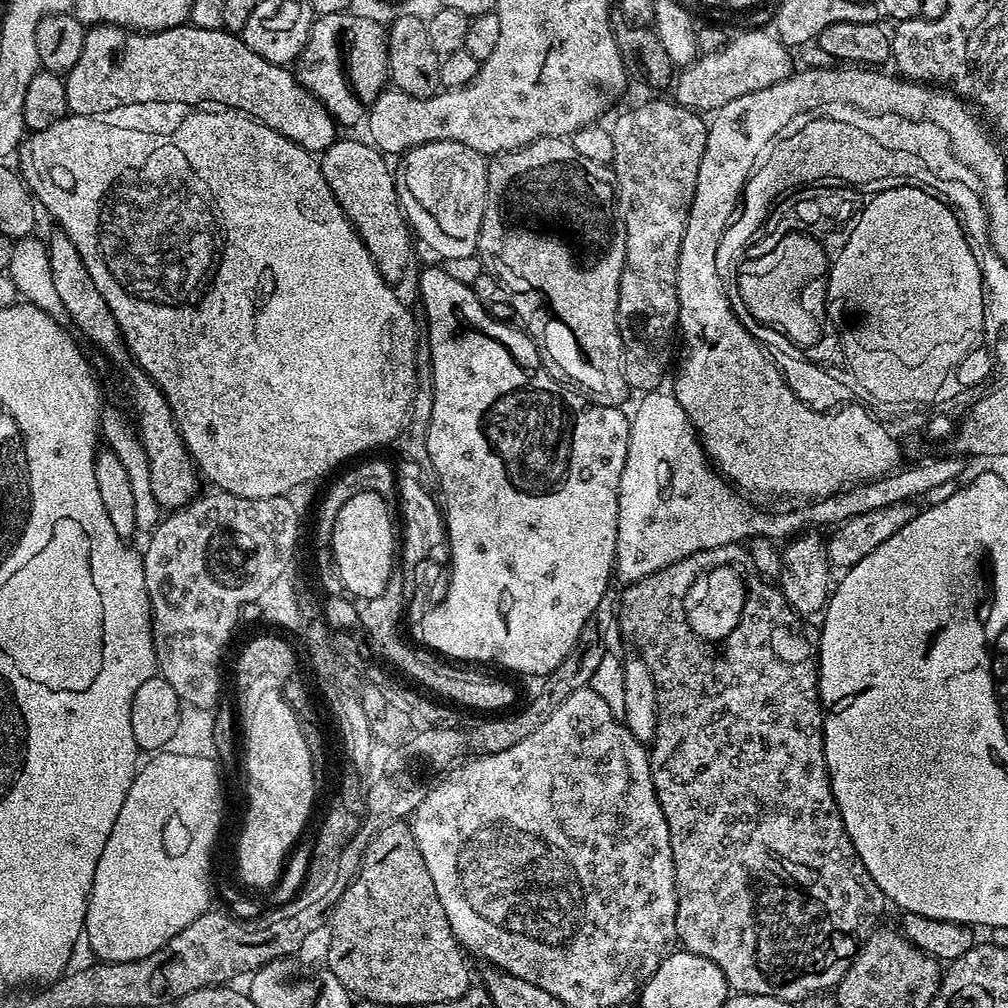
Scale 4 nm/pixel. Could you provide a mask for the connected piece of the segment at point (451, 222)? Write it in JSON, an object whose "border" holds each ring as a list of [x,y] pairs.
{"border":[[[426,142],[408,149],[402,160],[408,165],[404,173],[396,176],[396,193],[400,196],[400,206],[404,209],[404,219],[415,239],[420,240],[432,252],[440,255],[441,261],[450,258],[466,258],[477,255],[476,243],[480,237],[482,226],[482,210],[486,202],[488,189],[488,160],[478,150],[470,150],[470,146],[462,146],[462,142]]]}

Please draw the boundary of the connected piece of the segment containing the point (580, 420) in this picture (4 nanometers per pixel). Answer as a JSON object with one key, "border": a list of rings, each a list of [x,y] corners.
{"border":[[[443,267],[424,268],[420,272],[420,296],[424,299],[424,316],[428,319],[428,336],[426,343],[432,348],[432,385],[434,386],[434,414],[430,414],[430,430],[426,438],[426,446],[430,450],[430,462],[432,463],[432,472],[436,480],[440,483],[439,495],[442,497],[442,515],[446,525],[446,544],[449,544],[448,552],[452,555],[452,573],[448,576],[448,589],[444,592],[444,597],[440,601],[433,603],[429,607],[427,614],[422,618],[422,622],[418,625],[418,632],[424,641],[423,647],[432,652],[439,654],[441,657],[447,658],[452,662],[468,662],[464,660],[481,660],[484,664],[501,664],[504,668],[509,668],[512,672],[521,672],[524,676],[538,676],[544,678],[549,672],[552,672],[560,662],[574,649],[575,643],[578,642],[578,636],[581,633],[582,626],[586,620],[590,618],[590,614],[594,612],[598,600],[602,598],[602,594],[610,588],[610,582],[614,576],[614,565],[616,563],[616,539],[618,538],[618,496],[619,496],[619,476],[622,474],[623,466],[626,463],[627,452],[627,436],[629,417],[621,411],[620,408],[607,408],[601,404],[594,404],[588,399],[587,395],[581,394],[575,387],[569,386],[567,383],[559,384],[546,369],[540,365],[542,361],[542,352],[538,347],[537,341],[532,340],[524,332],[512,328],[511,323],[493,320],[485,308],[480,306],[476,301],[476,295],[472,289],[472,285],[458,282],[458,278],[450,278],[450,274],[446,274]]]}

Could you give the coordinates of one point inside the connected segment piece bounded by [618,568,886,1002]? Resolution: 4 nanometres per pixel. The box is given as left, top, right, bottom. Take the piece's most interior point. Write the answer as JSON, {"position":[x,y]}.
{"position":[768,885]}

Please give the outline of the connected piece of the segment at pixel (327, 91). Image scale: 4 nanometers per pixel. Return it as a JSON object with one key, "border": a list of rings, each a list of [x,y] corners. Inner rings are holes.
{"border":[[[351,11],[326,12],[313,19],[312,29],[306,46],[300,52],[298,61],[298,79],[300,85],[310,94],[314,94],[326,106],[326,110],[337,125],[356,124],[365,119],[372,103],[385,91],[388,74],[388,33],[385,25],[370,18],[358,18]]]}

